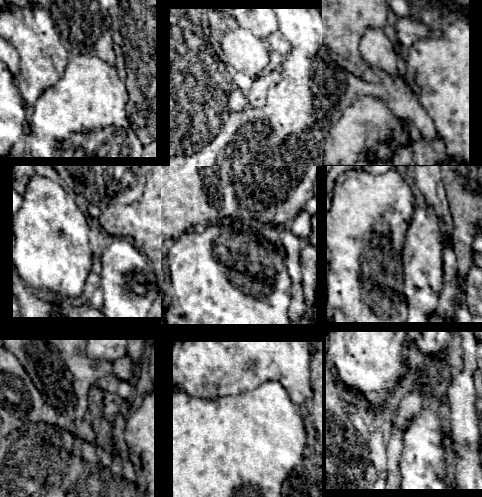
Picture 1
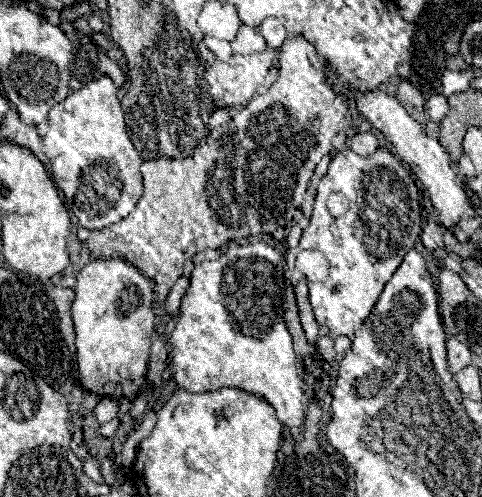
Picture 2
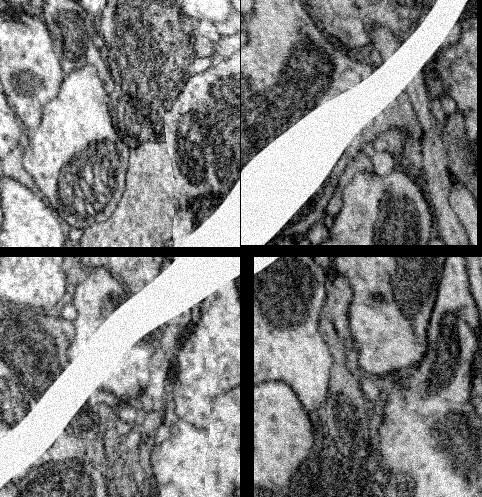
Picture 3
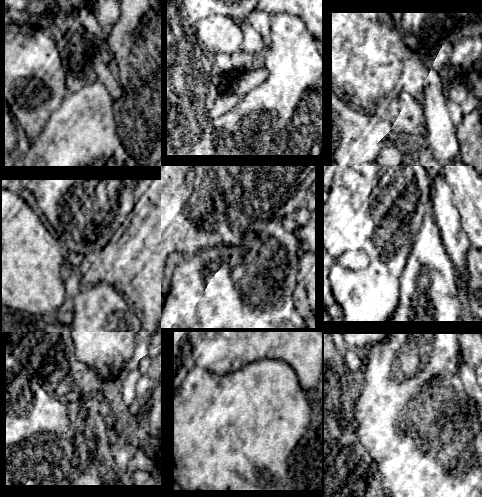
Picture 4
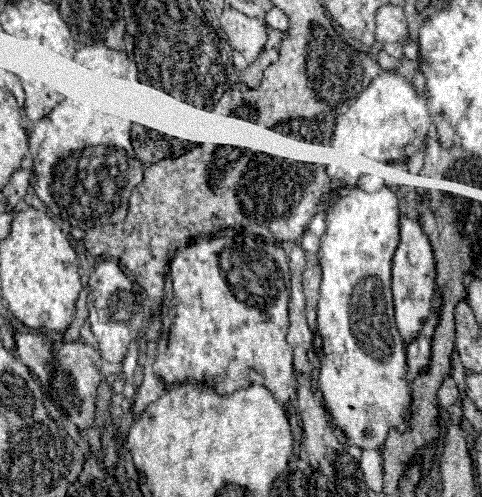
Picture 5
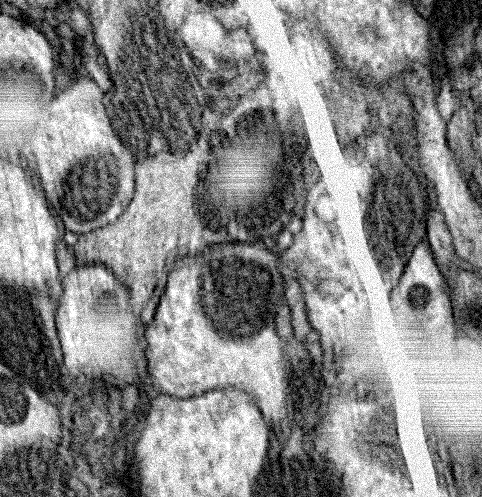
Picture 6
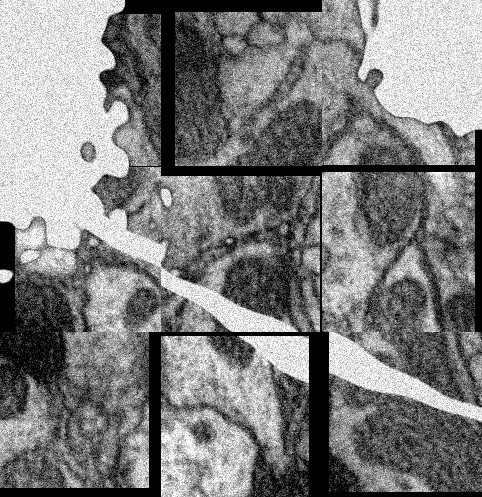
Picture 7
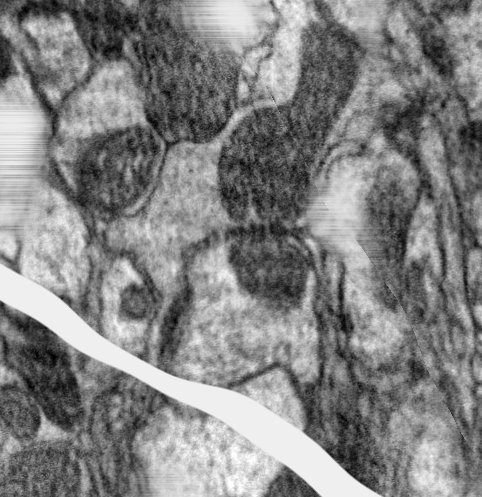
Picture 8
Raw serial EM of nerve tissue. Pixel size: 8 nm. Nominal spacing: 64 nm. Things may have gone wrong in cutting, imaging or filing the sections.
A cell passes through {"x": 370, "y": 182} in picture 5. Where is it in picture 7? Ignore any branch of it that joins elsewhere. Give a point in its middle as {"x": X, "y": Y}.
{"x": 364, "y": 123}

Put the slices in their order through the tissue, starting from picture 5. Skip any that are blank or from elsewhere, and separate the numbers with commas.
5, 1, 8, 3, 4, 6, 2, 7

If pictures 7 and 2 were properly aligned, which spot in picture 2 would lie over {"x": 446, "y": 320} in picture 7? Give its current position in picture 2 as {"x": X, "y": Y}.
{"x": 448, "y": 325}

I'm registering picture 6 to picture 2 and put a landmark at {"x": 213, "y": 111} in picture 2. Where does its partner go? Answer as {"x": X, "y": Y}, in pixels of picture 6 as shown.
{"x": 201, "y": 115}

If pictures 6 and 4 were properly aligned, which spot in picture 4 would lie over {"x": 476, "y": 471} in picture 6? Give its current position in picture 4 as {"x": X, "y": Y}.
{"x": 480, "y": 463}

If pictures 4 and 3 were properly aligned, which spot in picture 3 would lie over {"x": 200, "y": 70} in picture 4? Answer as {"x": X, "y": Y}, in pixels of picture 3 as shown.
{"x": 178, "y": 30}

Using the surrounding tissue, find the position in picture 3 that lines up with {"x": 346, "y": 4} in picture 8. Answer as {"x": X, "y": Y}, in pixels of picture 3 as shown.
{"x": 331, "y": 2}

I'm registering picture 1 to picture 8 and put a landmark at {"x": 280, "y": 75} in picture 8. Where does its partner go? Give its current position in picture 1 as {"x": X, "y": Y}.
{"x": 289, "y": 102}

